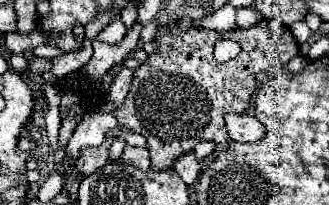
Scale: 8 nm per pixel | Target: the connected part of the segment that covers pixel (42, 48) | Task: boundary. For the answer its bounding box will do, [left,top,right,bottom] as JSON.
[32,45,64,59]

